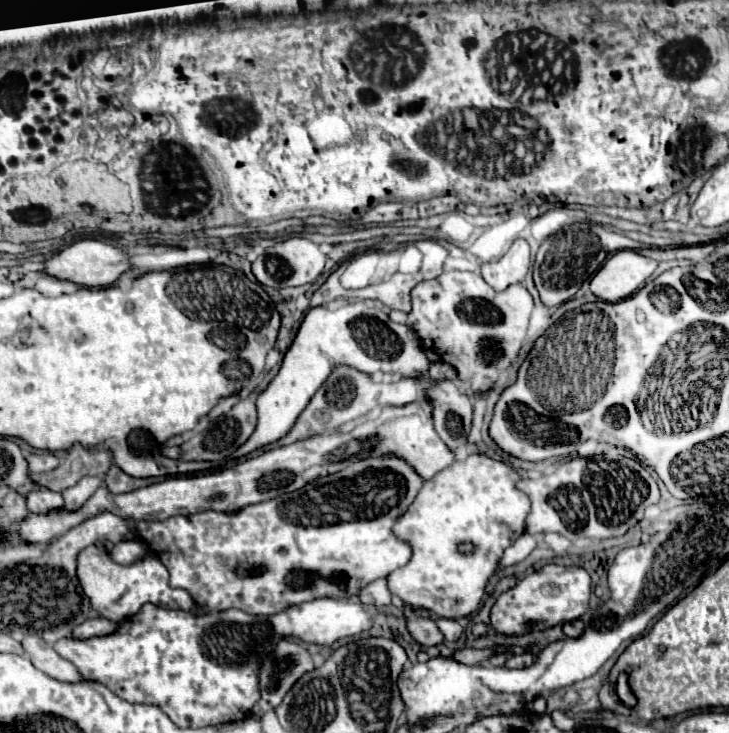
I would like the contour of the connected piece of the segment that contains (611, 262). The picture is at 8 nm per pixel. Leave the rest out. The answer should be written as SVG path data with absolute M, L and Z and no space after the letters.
M635 250L615 252L593 276L589 290L605 302L619 302L645 286L657 262L637 254Z

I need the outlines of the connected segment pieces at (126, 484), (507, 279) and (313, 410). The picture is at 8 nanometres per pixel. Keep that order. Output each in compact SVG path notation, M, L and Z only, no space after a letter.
M115 464L109 468L107 476L105 476L105 484L107 488L113 492L113 494L125 494L129 490L139 490L141 486L151 486L151 484L157 484L161 482L165 477L155 478L133 478L133 476L127 476L121 468L117 468Z
M515 240L503 258L481 266L481 276L491 288L501 292L515 282L523 282L525 274L529 272L529 266L529 244L525 240Z
M337 366L327 378L327 382L321 386L321 390L313 396L309 406L301 412L293 430L281 440L281 446L289 446L293 442L311 438L313 434L329 434L341 424L365 416L375 406L407 406L417 398L419 398L419 380L401 378L399 382L393 384L373 384L367 374L357 372L355 368L349 366Z

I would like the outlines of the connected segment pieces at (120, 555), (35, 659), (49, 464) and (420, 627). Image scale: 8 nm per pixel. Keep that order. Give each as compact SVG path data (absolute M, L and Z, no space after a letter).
M129 540L125 541L122 546L115 546L111 550L111 558L117 562L117 564L123 564L123 566L129 566L141 558L145 558L145 554L149 552L149 548L145 546L143 540Z
M25 636L23 648L37 670L59 682L83 682L79 670L65 658L61 658L47 642L37 636Z
M31 454L27 458L29 462L29 472L39 474L39 472L49 472L59 466L59 460L53 454Z
M413 618L413 620L407 620L407 628L409 628L411 636L419 644L423 644L423 646L435 646L435 644L445 640L445 636L437 628L435 620L431 620L431 618Z

